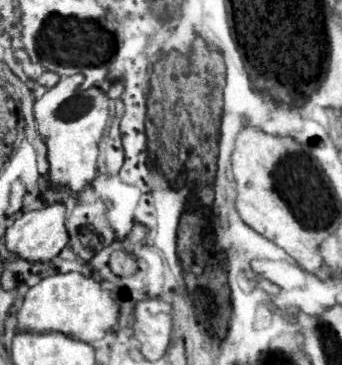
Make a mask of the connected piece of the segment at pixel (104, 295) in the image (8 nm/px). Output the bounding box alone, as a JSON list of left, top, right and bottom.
[16,272,118,342]

